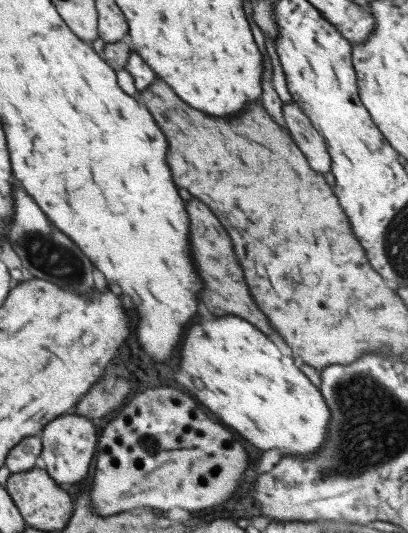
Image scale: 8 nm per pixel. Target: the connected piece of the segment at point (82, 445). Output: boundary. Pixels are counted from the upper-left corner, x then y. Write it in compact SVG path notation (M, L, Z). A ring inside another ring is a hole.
M76 413L60 415L47 422L38 433L38 437L41 440L39 466L56 484L64 483L70 486L80 482L88 474L88 466L94 458L97 446L96 430L90 419Z

